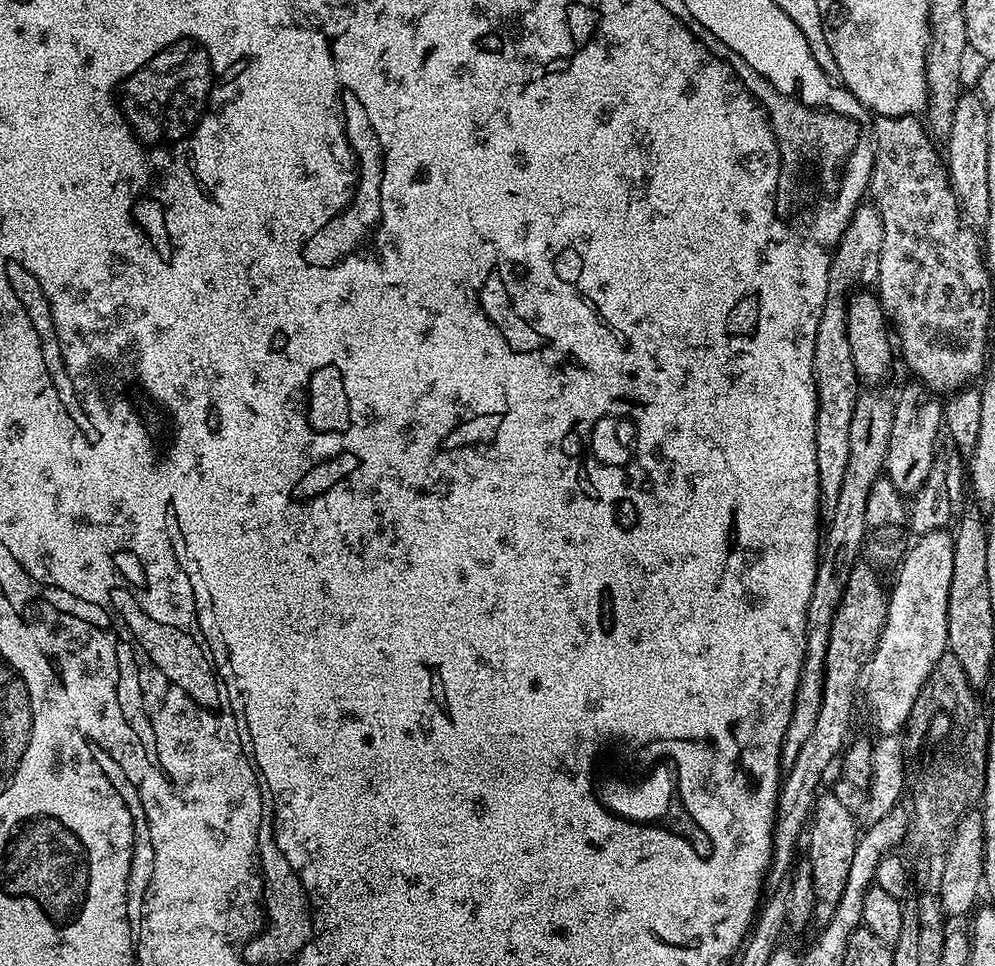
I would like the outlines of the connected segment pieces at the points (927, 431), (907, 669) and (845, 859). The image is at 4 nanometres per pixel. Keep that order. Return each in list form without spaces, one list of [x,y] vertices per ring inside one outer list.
[[[911,382],[900,392],[892,410],[890,442],[884,459],[884,472],[900,495],[909,498],[921,491],[934,475],[936,439],[942,434],[942,404],[932,389],[919,382]]]
[[[928,532],[916,545],[909,547],[907,551],[903,554],[903,559],[900,560],[898,564],[898,569],[900,573],[896,576],[896,586],[893,588],[892,592],[890,590],[890,595],[888,596],[888,618],[885,621],[884,627],[880,632],[878,639],[874,644],[874,655],[868,664],[868,669],[866,672],[866,680],[868,676],[868,704],[873,708],[872,720],[876,723],[877,733],[880,734],[894,734],[897,733],[898,729],[902,724],[906,723],[908,720],[908,715],[912,712],[912,707],[916,704],[916,699],[920,696],[920,691],[924,688],[924,683],[928,679],[933,679],[934,673],[936,671],[936,664],[938,661],[946,655],[946,649],[948,646],[948,626],[947,626],[947,603],[950,597],[950,582],[953,577],[954,569],[954,548],[955,542],[953,540],[953,533],[948,532]]]
[[[832,794],[821,795],[815,803],[810,819],[810,831],[806,836],[808,851],[806,857],[813,868],[814,894],[816,895],[815,919],[820,922],[828,921],[834,914],[842,898],[846,886],[847,875],[850,872],[851,859],[854,858],[858,830],[854,812],[842,806],[838,798]]]

